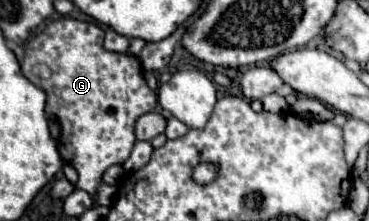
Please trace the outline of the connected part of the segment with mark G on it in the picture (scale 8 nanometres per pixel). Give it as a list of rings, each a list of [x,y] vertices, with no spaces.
[[[73,18],[55,20],[43,32],[39,32],[35,38],[27,42],[25,58],[21,64],[23,76],[47,94],[45,112],[53,116],[61,126],[59,154],[65,162],[69,162],[79,172],[77,188],[89,194],[95,194],[97,186],[103,180],[103,172],[109,166],[123,164],[129,158],[131,148],[135,144],[135,132],[133,132],[135,120],[141,114],[153,112],[157,108],[157,96],[143,78],[143,68],[139,58],[133,54],[117,54],[105,50],[103,36],[105,32],[93,22],[83,22]]]

